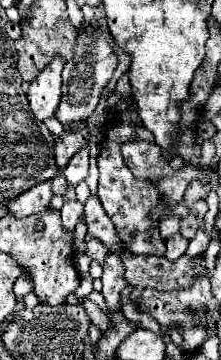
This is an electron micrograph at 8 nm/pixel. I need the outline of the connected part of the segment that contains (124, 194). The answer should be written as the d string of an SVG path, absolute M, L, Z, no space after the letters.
M101 146L99 158L99 200L107 212L107 216L113 220L117 234L121 236L125 248L133 254L153 254L153 256L163 256L165 254L165 244L159 238L159 222L151 220L147 214L153 210L159 202L161 196L157 188L151 182L135 178L129 168L123 162L121 156L121 146Z

